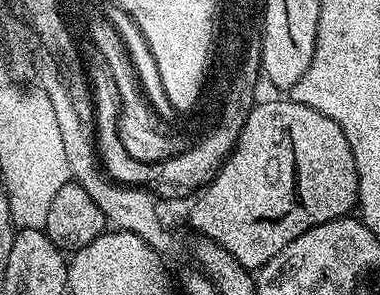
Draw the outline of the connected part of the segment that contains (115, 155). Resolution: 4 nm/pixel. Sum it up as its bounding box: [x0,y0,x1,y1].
[80,37,230,200]

